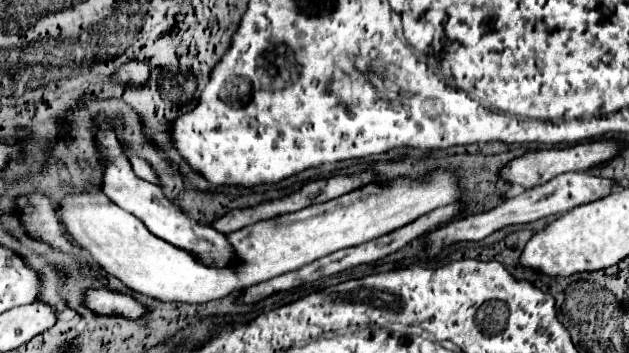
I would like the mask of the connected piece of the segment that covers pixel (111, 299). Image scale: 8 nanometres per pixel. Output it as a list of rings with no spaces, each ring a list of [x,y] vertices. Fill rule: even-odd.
[[[88,288],[82,292],[82,304],[100,316],[116,316],[126,320],[140,320],[148,314],[148,308],[128,292],[110,288]]]

